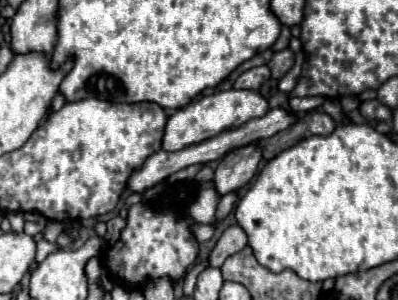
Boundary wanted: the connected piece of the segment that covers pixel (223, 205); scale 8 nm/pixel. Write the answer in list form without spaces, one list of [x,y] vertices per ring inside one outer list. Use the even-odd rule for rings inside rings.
[[[237,192],[228,193],[220,199],[216,210],[216,223],[224,219],[231,212],[237,200]]]

